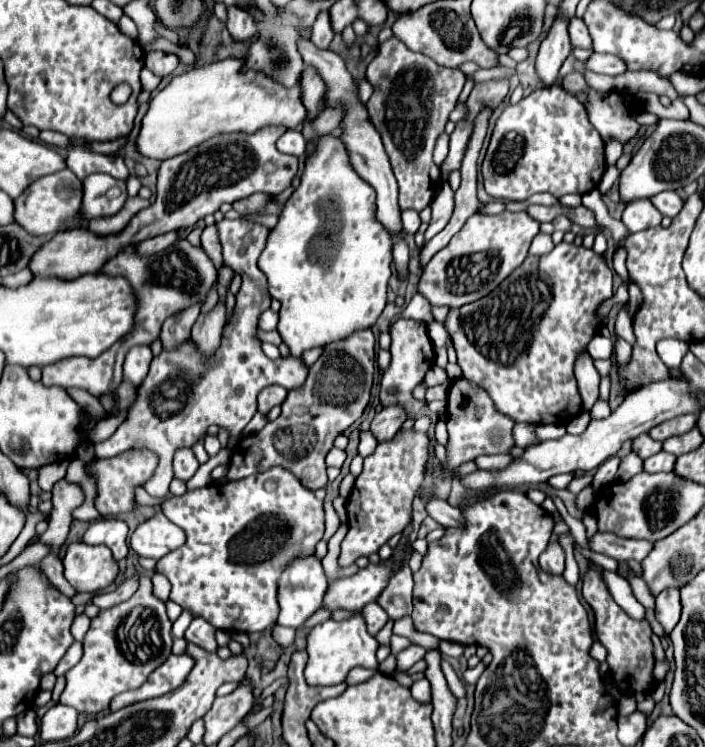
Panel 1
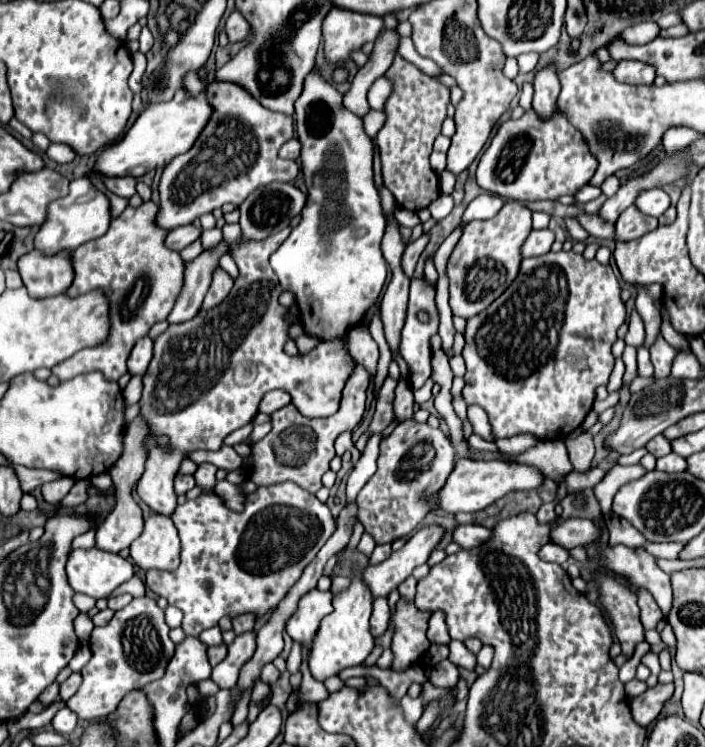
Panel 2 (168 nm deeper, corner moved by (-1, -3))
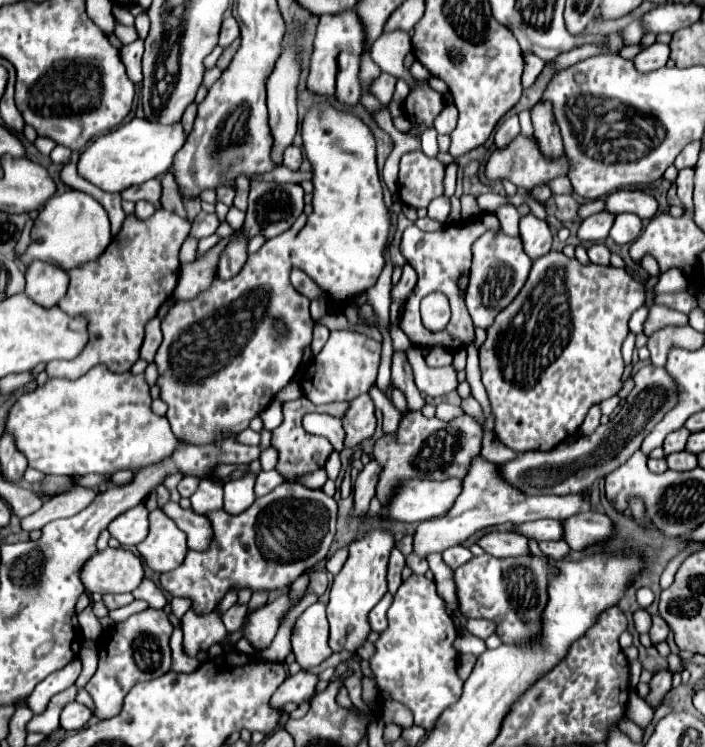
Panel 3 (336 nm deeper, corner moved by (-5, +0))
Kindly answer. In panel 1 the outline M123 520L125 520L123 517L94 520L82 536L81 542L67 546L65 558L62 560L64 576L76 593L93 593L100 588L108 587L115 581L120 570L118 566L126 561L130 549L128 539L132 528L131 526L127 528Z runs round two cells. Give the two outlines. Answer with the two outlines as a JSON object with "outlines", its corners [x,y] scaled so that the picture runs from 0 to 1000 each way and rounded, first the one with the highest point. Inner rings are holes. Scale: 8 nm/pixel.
{"outlines":[[[[149,693],[130,697],[128,705],[116,718],[116,724],[126,730],[148,730],[159,739],[162,752],[174,755],[183,739],[183,714],[187,707],[180,707],[174,699],[177,693]]],[[[102,727],[95,731],[91,746],[91,771],[108,794],[132,794],[153,786],[170,763],[157,736],[148,730]]]]}

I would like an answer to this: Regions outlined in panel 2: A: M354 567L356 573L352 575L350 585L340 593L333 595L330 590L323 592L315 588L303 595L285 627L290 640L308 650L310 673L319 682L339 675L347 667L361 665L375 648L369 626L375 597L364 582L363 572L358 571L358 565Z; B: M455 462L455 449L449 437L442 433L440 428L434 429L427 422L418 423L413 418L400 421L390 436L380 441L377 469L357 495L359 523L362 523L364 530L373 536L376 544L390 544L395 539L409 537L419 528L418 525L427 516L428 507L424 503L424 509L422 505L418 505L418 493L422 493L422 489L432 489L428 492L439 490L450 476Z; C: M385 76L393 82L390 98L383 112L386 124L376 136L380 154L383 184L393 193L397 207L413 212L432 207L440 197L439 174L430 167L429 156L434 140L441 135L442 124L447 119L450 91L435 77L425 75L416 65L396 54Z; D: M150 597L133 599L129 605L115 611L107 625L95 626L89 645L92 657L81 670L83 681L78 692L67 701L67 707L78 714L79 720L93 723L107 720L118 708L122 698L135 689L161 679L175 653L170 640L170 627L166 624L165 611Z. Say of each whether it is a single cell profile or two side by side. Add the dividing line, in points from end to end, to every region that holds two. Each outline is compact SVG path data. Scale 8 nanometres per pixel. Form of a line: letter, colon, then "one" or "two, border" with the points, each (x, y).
A: two, border (333, 595), (331, 597), (332, 610), (319, 622), (319, 626), (313, 636), (309, 654)
B: one
C: one
D: one

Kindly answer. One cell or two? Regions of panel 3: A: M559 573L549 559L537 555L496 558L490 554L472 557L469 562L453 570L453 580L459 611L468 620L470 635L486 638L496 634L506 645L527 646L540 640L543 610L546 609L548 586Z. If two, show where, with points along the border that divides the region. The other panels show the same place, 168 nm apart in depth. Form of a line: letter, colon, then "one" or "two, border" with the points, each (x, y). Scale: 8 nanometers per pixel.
A: two, border (468, 620), (471, 618), (491, 620), (495, 626), (495, 632)

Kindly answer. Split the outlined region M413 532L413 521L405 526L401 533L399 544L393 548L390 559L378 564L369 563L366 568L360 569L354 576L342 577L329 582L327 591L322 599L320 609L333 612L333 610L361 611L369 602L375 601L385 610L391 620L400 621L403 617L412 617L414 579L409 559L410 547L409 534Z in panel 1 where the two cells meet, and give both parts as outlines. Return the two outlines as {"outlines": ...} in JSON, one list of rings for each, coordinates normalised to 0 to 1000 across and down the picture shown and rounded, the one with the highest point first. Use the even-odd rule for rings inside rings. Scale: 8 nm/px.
{"outlines":[[[[580,697],[580,701],[567,712],[566,728],[556,735],[557,740],[553,744],[559,763],[549,784],[530,803],[559,831],[567,831],[572,826],[584,826],[586,821],[587,766],[580,756],[586,739],[580,724],[583,712],[586,712],[586,697]]],[[[553,748],[536,755],[523,754],[502,771],[485,772],[467,779],[454,815],[512,818],[516,811],[533,803],[559,763]]]]}

